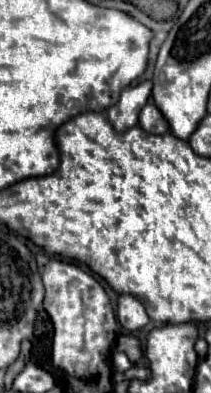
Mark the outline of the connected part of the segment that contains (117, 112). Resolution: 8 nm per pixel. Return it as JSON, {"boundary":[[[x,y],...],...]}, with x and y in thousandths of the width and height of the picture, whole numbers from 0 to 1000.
{"boundary":[[[682,204],[654,219],[635,224],[616,219],[569,234],[559,265],[512,275],[512,305],[559,336],[588,336],[654,316],[654,290],[701,260],[711,234],[720,234],[720,204]]]}

